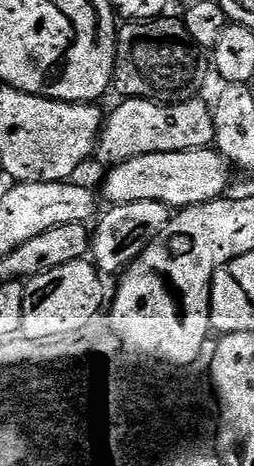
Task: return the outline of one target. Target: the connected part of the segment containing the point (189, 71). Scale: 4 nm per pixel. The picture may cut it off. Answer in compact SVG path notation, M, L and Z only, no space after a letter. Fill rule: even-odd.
M181 19L126 22L117 29L114 45L113 91L131 100L157 100L160 104L181 104L199 95L208 72L208 56L188 34Z

